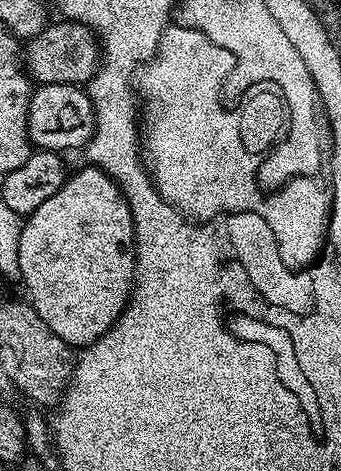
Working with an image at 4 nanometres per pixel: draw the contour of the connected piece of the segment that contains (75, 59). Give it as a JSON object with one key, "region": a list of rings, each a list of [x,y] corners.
{"region":[[[53,21],[45,26],[42,32],[38,32],[36,38],[27,39],[26,45],[22,50],[22,65],[25,71],[40,84],[70,84],[71,86],[86,84],[96,75],[96,71],[100,69],[102,61],[100,40],[91,28],[83,26],[81,22],[59,21]]]}

